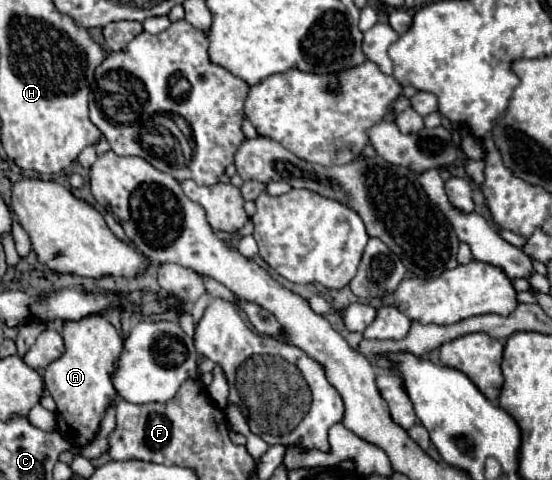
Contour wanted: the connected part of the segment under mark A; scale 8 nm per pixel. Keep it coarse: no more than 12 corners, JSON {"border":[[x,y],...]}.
{"border":[[104,315],[64,321],[44,371],[58,431],[88,445],[122,351]]}

